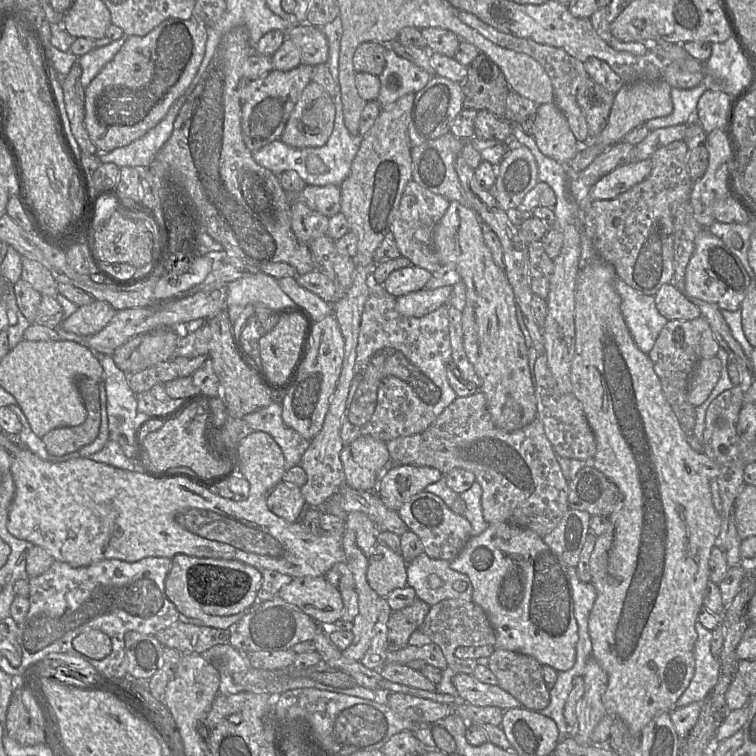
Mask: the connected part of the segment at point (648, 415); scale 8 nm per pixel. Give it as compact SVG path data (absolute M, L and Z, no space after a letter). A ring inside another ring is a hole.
M598 255L578 271L574 291L575 339L570 380L572 393L580 402L595 437L596 452L592 459L592 466L610 479L618 487L621 494L617 506L609 516L610 525L602 535L597 537L590 557L591 583L596 590L596 600L588 619L592 656L608 676L607 688L602 697L606 713L622 719L630 734L640 738L643 728L654 717L664 712L670 713L675 708L678 698L693 677L695 670L693 650L697 640L695 622L698 620L698 613L703 607L703 593L709 581L709 557L711 549L717 544L721 518L715 510L711 497L710 482L714 480L714 473L711 473L710 462L706 459L704 452L695 451L687 442L687 436L663 393L660 379L654 371L652 361L648 354L643 353L635 344L621 313L621 299L614 286L617 277L614 267Z

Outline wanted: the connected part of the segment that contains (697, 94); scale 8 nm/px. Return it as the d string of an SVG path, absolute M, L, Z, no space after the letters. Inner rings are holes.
M705 83L691 89L671 88L672 113L668 116L648 120L644 125L649 131L653 131L678 124L687 124L691 118L697 116L697 103L706 90Z

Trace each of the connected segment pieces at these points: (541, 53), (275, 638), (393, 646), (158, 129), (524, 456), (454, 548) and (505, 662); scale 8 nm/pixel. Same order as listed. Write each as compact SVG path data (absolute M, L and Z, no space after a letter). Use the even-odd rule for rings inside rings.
M458 11L458 18L467 26L473 28L480 33L484 38L491 41L492 43L509 49L515 52L523 53L530 56L532 59L537 61L543 66L546 73L548 74L552 88L553 88L553 103L562 111L565 115L569 127L579 143L585 143L589 140L590 134L588 131L588 125L585 116L579 107L576 94L578 88L586 81L588 74L585 70L584 63L570 56L564 50L549 45L539 44L529 39L518 38L503 32L496 30L495 28L487 25L478 19L475 15L465 12Z
M276 596L255 607L253 612L229 627L229 644L243 654L257 651L288 650L298 643L312 641L319 626L297 606Z
M416 598L409 606L391 612L387 622L389 653L396 653L409 645L411 634L419 629L430 607L426 602Z
M183 94L177 99L169 109L167 115L143 137L126 146L116 148L109 153L101 153L99 157L101 163L114 163L120 168L129 166L138 169L147 169L158 151L170 138L173 132L174 121L186 99L187 94Z
M481 390L466 397L457 397L423 432L392 439L387 449L390 464L427 466L438 469L443 475L461 468L472 472L482 488L481 505L488 524L503 522L527 528L540 537L550 533L561 521L568 506L569 482L562 474L557 455L547 439L541 421L536 417L527 426L504 431L492 421L486 397Z
M426 490L406 501L399 508L398 514L407 528L420 539L424 553L432 559L455 559L472 536L469 521L463 515L454 513L437 495Z
M495 648L488 657L488 667L498 680L498 685L515 697L524 708L540 711L550 703L550 692L546 687L542 665L532 656L515 651Z

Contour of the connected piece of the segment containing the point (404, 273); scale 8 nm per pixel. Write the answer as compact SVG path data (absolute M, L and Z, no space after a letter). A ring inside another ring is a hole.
M418 266L397 269L383 282L384 289L395 298L408 293L422 290L432 273Z

